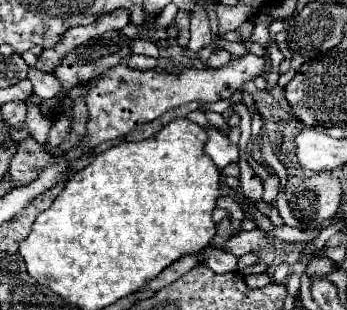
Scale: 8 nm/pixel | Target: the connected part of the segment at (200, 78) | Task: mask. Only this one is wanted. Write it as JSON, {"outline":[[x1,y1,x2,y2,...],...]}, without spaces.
{"outline":[[246,54,242,58,230,60,226,66,218,70,182,70,180,76,172,74,158,74,154,70,132,70,126,64,108,68,98,78,86,82,86,104,90,112,88,120,88,136,84,138,82,146,72,148,66,152,66,158,82,158,88,150,98,148,102,142,116,140,124,134,128,134,132,128,152,122,158,116,162,116,166,110,172,110,180,104,188,104,192,100,196,102,218,102,228,100,244,82,256,78,258,74,264,74,264,68,268,66,266,58]]}

